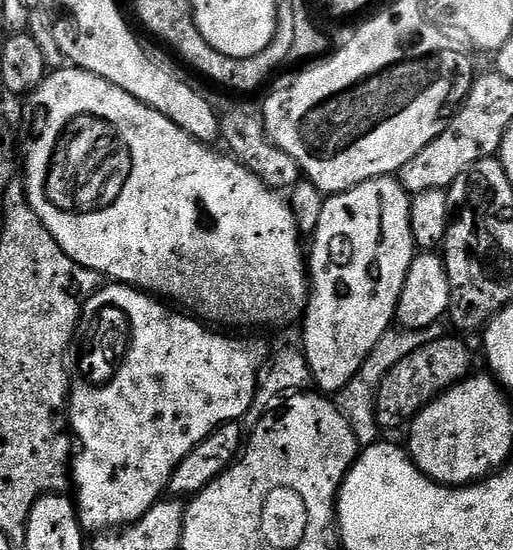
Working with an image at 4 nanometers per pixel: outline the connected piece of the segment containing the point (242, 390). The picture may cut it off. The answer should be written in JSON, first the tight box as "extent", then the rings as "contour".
{"extent":[67,285,261,532],"contour":[[[105,285],[98,289],[93,299],[95,302],[121,302],[121,306],[133,314],[137,346],[133,346],[133,358],[125,361],[107,388],[74,385],[67,398],[67,422],[79,447],[71,462],[71,482],[75,490],[77,486],[77,518],[85,532],[113,532],[129,527],[140,521],[155,503],[162,501],[177,465],[220,426],[237,422],[248,412],[257,394],[257,373],[261,370],[259,347],[228,338],[225,335],[228,333],[218,332],[196,317],[170,308],[164,301],[135,286]]]}

